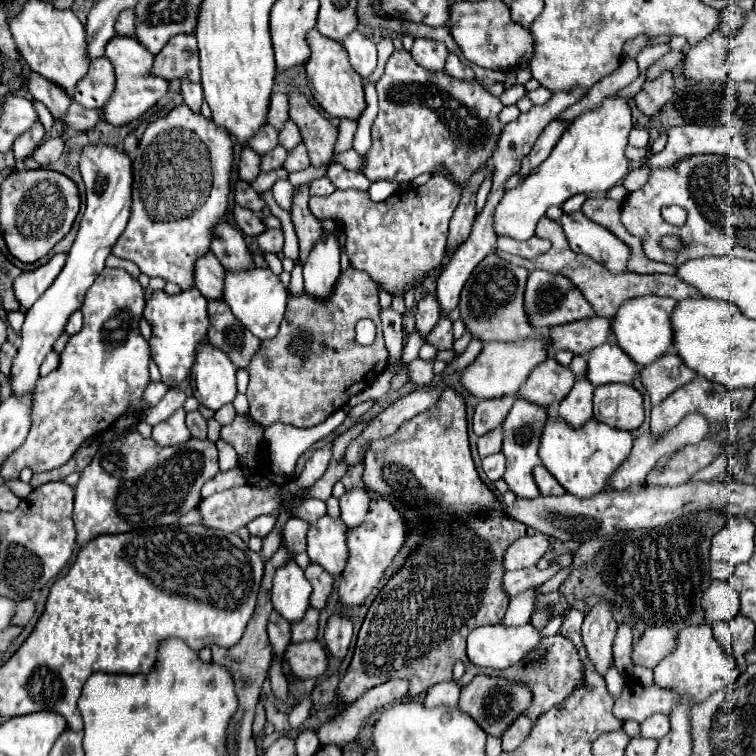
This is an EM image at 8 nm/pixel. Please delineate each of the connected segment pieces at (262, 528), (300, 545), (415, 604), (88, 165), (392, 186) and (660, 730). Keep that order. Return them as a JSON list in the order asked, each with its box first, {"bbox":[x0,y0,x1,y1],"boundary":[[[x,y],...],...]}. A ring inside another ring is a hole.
[{"bbox":[248,515,276,537],"boundary":[[[260,515],[256,519],[252,519],[248,523],[248,529],[250,529],[250,535],[258,535],[258,537],[266,537],[272,527],[276,523],[276,515]]]},{"bbox":[281,518,308,554],"boundary":[[[290,518],[281,531],[281,543],[284,543],[294,554],[305,551],[308,529],[308,522],[298,518]]]},{"bbox":[338,389,528,703],"boundary":[[[444,389],[440,399],[430,409],[406,421],[392,437],[372,443],[366,455],[366,471],[362,475],[362,483],[378,497],[388,497],[402,507],[422,513],[422,541],[372,601],[358,633],[352,663],[338,687],[340,699],[352,703],[360,699],[368,689],[388,681],[390,677],[408,679],[412,685],[410,695],[418,697],[426,693],[426,689],[434,683],[450,681],[456,661],[462,661],[466,665],[466,673],[460,679],[460,685],[468,685],[472,677],[484,673],[484,669],[468,661],[466,635],[474,627],[500,623],[508,605],[508,593],[502,587],[504,555],[500,555],[500,537],[528,535],[528,527],[508,517],[502,511],[496,495],[480,481],[468,447],[464,399],[454,389]],[[450,519],[460,525],[460,529],[452,529]]]},{"bbox":[10,145,132,395],"boundary":[[[86,145],[80,157],[80,173],[86,185],[86,211],[80,221],[80,231],[72,249],[68,251],[66,265],[56,277],[52,287],[26,311],[26,321],[20,331],[20,347],[14,357],[10,371],[12,395],[28,395],[34,391],[36,381],[40,379],[38,369],[46,355],[52,351],[52,343],[64,331],[68,317],[80,307],[84,291],[104,269],[104,261],[110,255],[112,243],[124,231],[130,217],[130,191],[132,191],[132,161],[120,147],[108,145]]]},{"bbox":[368,181,400,201],"boundary":[[[376,181],[376,183],[372,183],[372,185],[370,185],[368,195],[370,195],[370,199],[372,199],[372,201],[384,201],[384,199],[388,199],[390,195],[394,195],[398,189],[400,189],[400,185],[398,185],[398,183],[390,183],[390,181]]]},{"bbox":[640,713,670,739],"boundary":[[[656,713],[652,717],[648,717],[644,723],[640,723],[640,729],[642,729],[642,735],[644,737],[652,737],[652,739],[662,739],[670,725],[668,725],[668,717],[664,713]]]}]

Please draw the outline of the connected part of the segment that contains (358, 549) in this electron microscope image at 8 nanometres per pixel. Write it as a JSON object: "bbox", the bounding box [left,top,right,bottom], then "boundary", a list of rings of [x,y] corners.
{"bbox":[338,499,406,607],"boundary":[[[374,499],[370,503],[370,511],[368,511],[364,523],[360,525],[360,529],[348,531],[350,557],[348,557],[346,569],[342,573],[342,579],[338,583],[338,593],[340,593],[340,599],[346,607],[360,605],[366,599],[366,595],[376,587],[376,583],[380,581],[390,559],[400,549],[404,535],[406,535],[404,515],[400,511],[396,511],[394,505],[388,503],[386,499]]]}

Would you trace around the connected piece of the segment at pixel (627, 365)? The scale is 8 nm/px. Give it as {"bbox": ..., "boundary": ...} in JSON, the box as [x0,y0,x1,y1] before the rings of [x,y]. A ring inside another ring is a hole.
{"bbox":[586,341,638,387],"boundary":[[[606,341],[588,353],[586,379],[596,387],[606,383],[632,383],[637,376],[638,365],[632,363],[614,341]]]}

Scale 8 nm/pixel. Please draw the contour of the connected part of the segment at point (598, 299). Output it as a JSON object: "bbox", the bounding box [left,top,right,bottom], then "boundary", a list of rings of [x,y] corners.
{"bbox":[496,217,698,317],"boundary":[[[542,217],[536,225],[536,236],[542,237],[542,239],[550,239],[552,247],[548,249],[548,253],[542,253],[538,255],[536,259],[520,259],[520,257],[514,257],[514,255],[508,255],[504,251],[498,251],[496,249],[496,255],[512,265],[520,265],[528,271],[536,271],[536,269],[542,269],[542,271],[548,271],[548,273],[554,273],[554,275],[564,275],[566,279],[570,279],[580,291],[582,295],[592,303],[592,307],[596,309],[596,313],[600,317],[612,317],[612,313],[616,313],[616,307],[626,301],[626,299],[634,299],[634,297],[642,297],[642,295],[660,295],[660,297],[672,297],[672,299],[688,299],[688,297],[698,297],[698,291],[692,289],[688,283],[680,281],[676,275],[638,275],[638,273],[620,273],[620,275],[612,275],[608,273],[608,269],[596,265],[596,261],[592,261],[590,257],[586,255],[578,255],[574,253],[570,247],[568,247],[568,241],[566,241],[566,235],[560,227],[558,221],[552,221],[548,217]]]}

